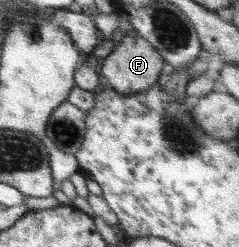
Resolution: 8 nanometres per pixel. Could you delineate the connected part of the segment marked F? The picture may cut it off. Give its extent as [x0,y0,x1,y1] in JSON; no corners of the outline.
[101,30,165,94]

